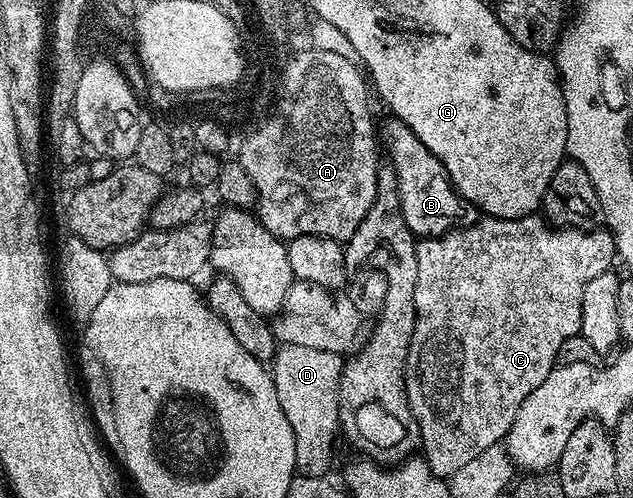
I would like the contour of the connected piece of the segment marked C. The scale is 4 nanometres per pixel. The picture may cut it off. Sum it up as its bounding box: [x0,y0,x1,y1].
[404,213,617,477]

